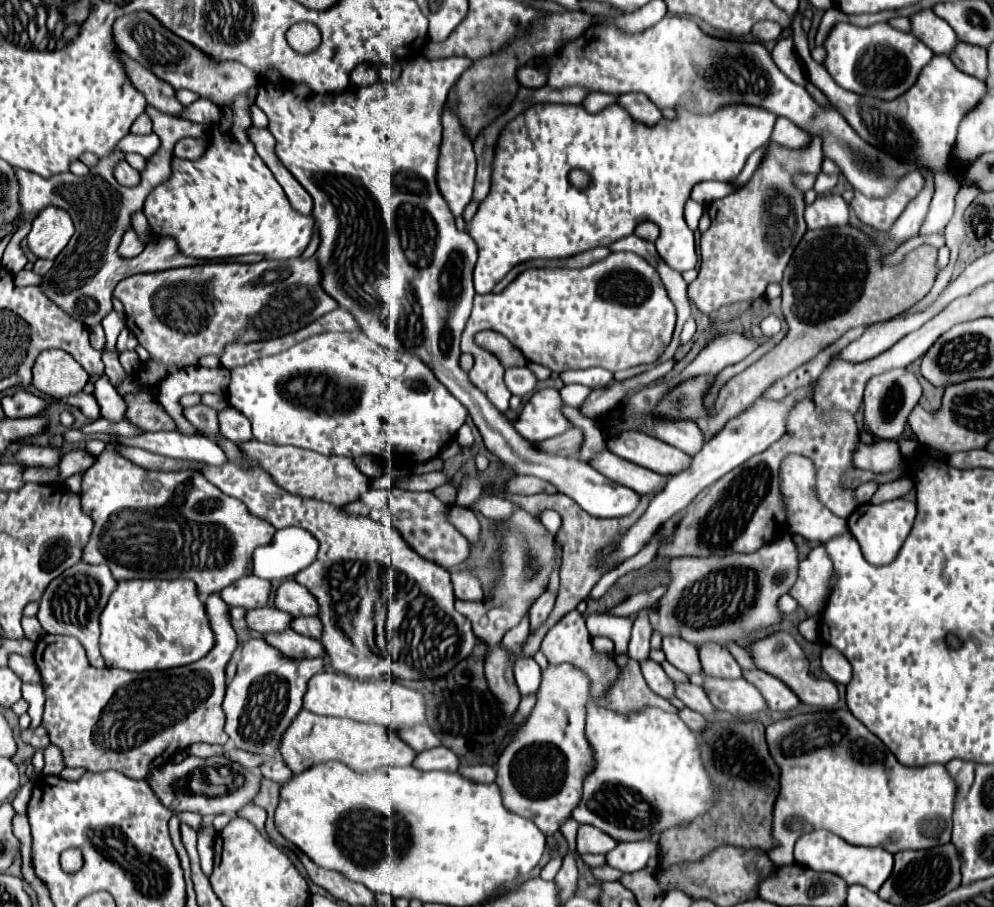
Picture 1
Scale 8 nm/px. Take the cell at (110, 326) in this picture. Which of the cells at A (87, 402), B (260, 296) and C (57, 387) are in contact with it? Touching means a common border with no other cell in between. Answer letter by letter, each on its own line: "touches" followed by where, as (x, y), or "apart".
A: apart
B: touches (125, 320)
C: apart

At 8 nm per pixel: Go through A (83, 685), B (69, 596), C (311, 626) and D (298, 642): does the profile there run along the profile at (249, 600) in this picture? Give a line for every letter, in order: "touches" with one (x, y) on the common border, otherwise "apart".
A: touches (223, 600)
B: apart
C: apart
D: apart

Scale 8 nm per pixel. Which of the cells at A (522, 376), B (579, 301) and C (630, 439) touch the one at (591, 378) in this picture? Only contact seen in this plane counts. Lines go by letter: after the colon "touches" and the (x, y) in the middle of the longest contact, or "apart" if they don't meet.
A: apart
B: touches (588, 368)
C: apart

